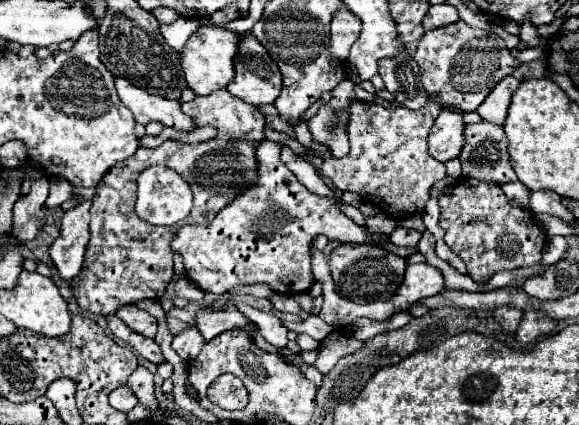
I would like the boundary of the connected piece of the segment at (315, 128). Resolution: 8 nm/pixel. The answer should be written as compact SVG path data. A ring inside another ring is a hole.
M346 78L346 82L340 82L332 90L330 102L322 104L318 114L308 122L312 140L328 146L334 158L342 158L350 150L346 120L348 120L348 108L352 102L356 102L354 84L350 78Z

